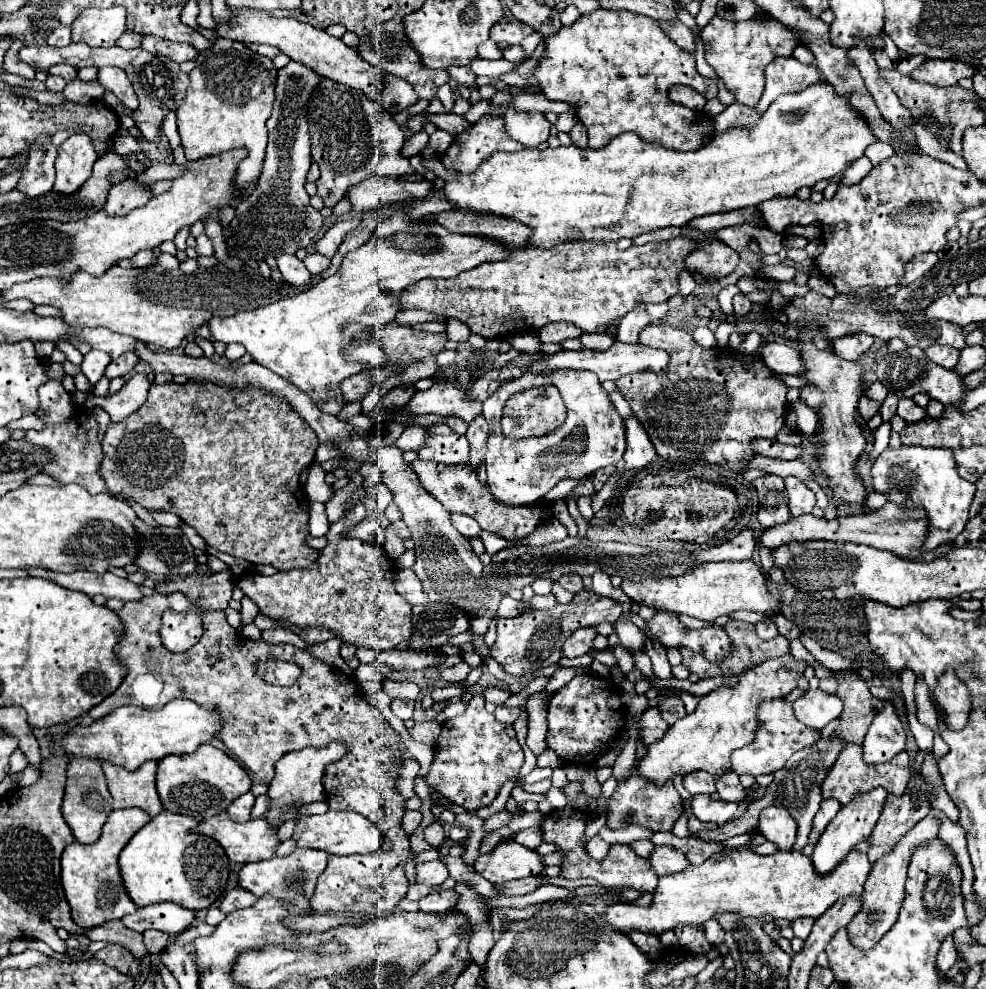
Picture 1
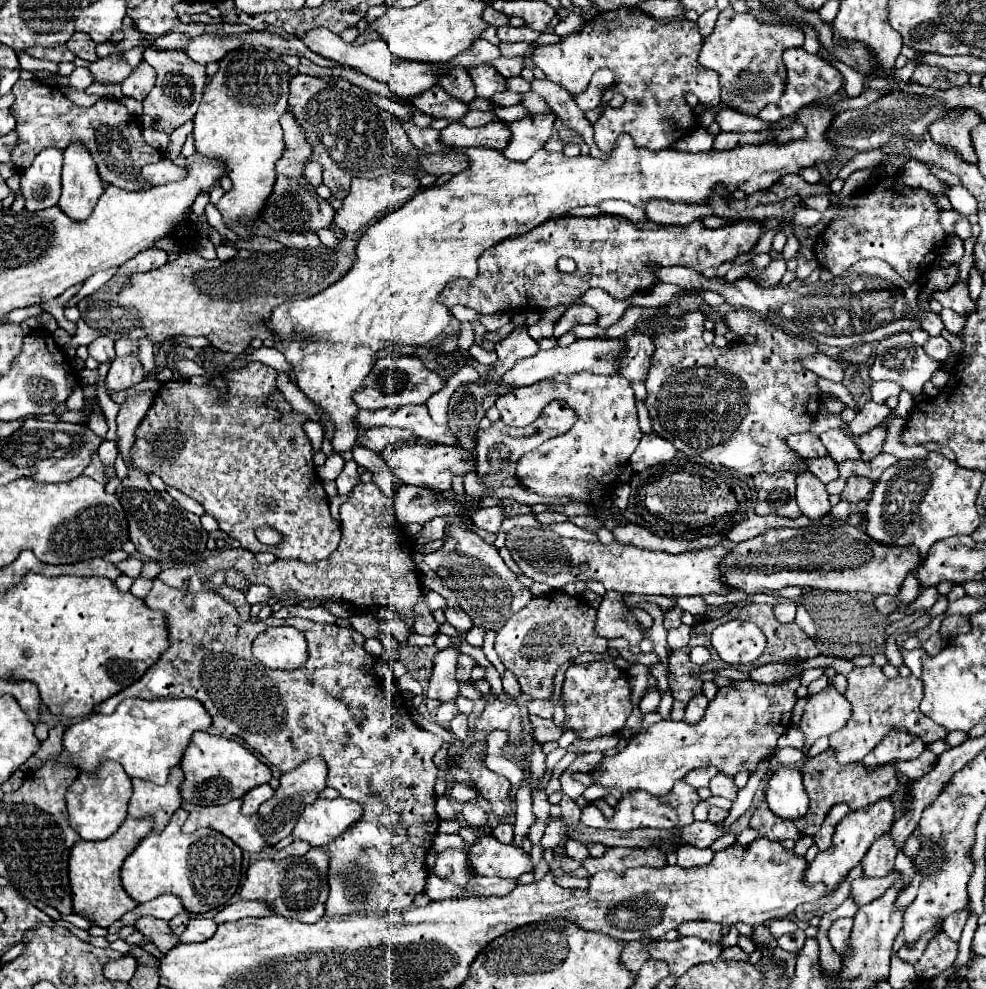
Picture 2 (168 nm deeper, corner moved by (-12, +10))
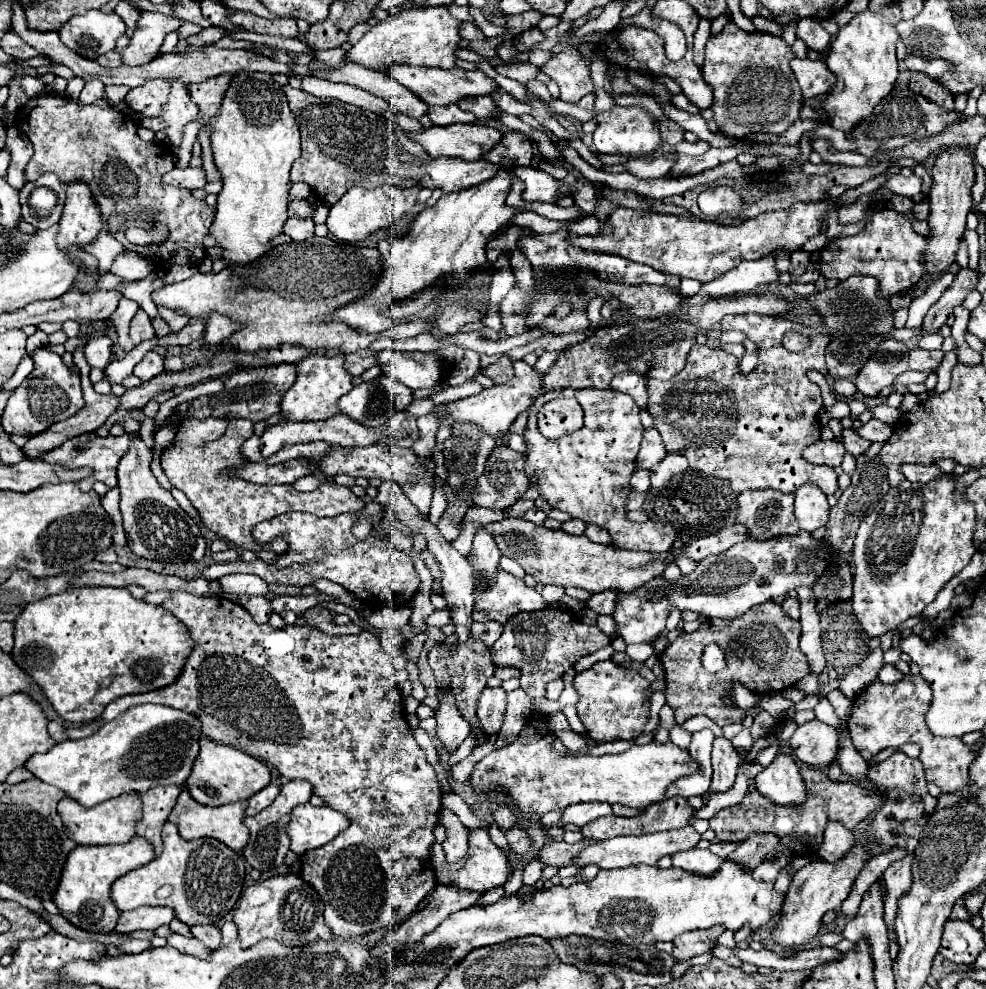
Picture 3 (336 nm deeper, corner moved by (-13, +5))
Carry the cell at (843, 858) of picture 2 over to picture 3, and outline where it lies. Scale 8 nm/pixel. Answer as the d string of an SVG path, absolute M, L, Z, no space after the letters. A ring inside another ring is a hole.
M854 846L850 850L850 854L836 864L814 862L814 864L806 864L802 870L798 870L794 874L790 890L784 898L782 914L780 914L780 920L774 928L772 940L782 948L804 946L810 940L814 940L822 928L822 916L828 910L838 910L842 906L842 902L848 898L848 892L850 892L856 876L860 874L862 866L866 864L866 860L868 860L868 854L864 852L864 848Z

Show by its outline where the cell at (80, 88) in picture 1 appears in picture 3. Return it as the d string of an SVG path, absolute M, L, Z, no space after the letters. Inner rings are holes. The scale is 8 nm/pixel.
M142 12L130 44L122 50L122 62L126 66L148 64L158 56L166 34L176 32L180 26L182 20L174 16L166 16L160 12Z

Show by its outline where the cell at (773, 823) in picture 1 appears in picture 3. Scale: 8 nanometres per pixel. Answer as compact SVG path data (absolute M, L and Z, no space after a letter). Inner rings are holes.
M778 754L770 766L756 776L756 788L776 804L802 804L804 782L790 754Z

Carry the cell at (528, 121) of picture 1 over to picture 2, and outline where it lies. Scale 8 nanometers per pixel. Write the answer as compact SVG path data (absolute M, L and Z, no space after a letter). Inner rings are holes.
M551 111L541 115L527 113L523 119L509 123L513 137L511 137L511 143L503 149L503 155L517 161L529 159L535 151L539 151L547 143L547 139L553 133L555 121L557 117Z

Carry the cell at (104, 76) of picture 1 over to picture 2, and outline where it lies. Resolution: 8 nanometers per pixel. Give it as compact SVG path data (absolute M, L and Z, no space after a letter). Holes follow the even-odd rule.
M141 61L127 79L123 79L121 89L125 97L133 97L137 101L141 101L143 97L149 95L149 91L153 89L155 83L155 69L151 65L147 65L145 61Z

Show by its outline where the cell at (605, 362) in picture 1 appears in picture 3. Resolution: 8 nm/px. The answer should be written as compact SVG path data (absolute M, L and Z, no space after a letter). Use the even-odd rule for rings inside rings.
M513 361L514 372L516 376L504 384L498 384L498 386L492 386L492 388L486 388L482 390L480 394L476 396L470 396L470 398L464 398L464 400L456 400L456 402L448 402L448 404L442 404L442 408L434 408L432 412L438 414L442 412L442 418L440 418L440 426L448 426L452 428L454 424L462 424L462 422L472 422L476 424L478 428L482 428L490 438L498 440L500 436L504 436L510 428L510 424L514 422L514 418L528 410L534 402L534 398L538 398L540 394L544 394L544 388L542 388L542 374L534 372L528 364L524 361Z

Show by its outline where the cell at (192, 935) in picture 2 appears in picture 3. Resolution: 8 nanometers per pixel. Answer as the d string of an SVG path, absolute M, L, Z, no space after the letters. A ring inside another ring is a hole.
M198 924L198 926L192 928L192 934L194 934L194 938L198 938L200 942L204 942L212 950L216 950L220 946L220 940L222 940L220 928L212 926L212 924L208 924L208 926L200 926Z

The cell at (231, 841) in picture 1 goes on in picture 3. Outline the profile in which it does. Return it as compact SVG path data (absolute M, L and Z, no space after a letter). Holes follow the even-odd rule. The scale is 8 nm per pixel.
M182 786L182 792L178 796L178 802L170 814L170 822L174 822L180 830L180 836L184 840L194 840L194 838L216 838L220 842L224 842L228 848L240 852L246 842L248 842L248 828L244 826L244 810L246 810L246 802L232 802L228 806L202 806L196 800L192 800L192 796L188 794L188 788Z

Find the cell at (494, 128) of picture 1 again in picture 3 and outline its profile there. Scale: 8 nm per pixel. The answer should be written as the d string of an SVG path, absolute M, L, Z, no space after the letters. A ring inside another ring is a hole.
M484 124L432 126L408 136L416 140L432 158L462 158L468 162L480 160L482 154L494 148L494 144L502 138L500 130Z

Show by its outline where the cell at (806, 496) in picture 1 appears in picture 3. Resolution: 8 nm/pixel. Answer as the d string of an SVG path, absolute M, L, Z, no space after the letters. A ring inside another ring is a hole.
M804 484L796 490L796 502L794 502L794 514L800 524L800 530L812 532L816 528L826 526L828 522L828 502L826 494L814 486L814 484Z

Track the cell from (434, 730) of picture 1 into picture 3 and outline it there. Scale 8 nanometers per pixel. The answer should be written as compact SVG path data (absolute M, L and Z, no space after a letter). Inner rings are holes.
M174 592L170 600L166 600L162 604L164 608L168 608L176 618L180 618L192 638L196 640L196 646L184 666L184 672L180 674L180 678L166 686L166 688L160 688L160 690L152 690L152 692L146 692L146 694L130 694L130 696L122 696L114 702L110 702L102 714L104 722L110 722L114 720L118 714L126 712L128 708L132 706L138 706L138 704L164 704L164 706L170 706L170 708L178 708L178 710L184 710L184 712L190 712L194 716L198 716L198 720L202 722L202 732L204 736L208 736L210 740L214 742L222 742L222 744L228 744L228 746L234 746L262 762L270 762L280 774L282 778L286 780L306 780L312 784L312 792L316 796L320 796L326 806L346 814L350 818L350 826L340 832L334 840L330 840L328 844L312 850L312 852L306 852L302 854L300 862L302 862L302 868L300 868L300 876L320 894L320 898L324 900L326 908L324 908L324 920L326 924L330 926L330 930L334 932L336 938L358 938L358 936L364 936L368 932L374 932L374 930L380 930L380 928L392 928L392 926L398 926L402 924L412 912L416 912L418 908L418 902L428 896L432 892L432 888L436 886L436 876L434 876L434 870L432 870L432 860L430 860L430 848L432 848L432 842L434 842L434 824L438 824L438 812L440 812L440 806L442 806L442 790L440 790L440 782L432 770L432 766L426 762L426 756L424 756L424 750L418 746L416 738L412 736L410 732L410 726L406 722L406 716L404 716L404 706L402 706L402 694L398 690L398 684L394 682L394 666L390 662L390 656L386 656L382 650L380 650L380 642L378 638L362 628L360 634L356 636L330 636L330 634L324 634L320 632L318 628L312 628L312 626L286 626L282 630L276 630L272 628L270 624L256 624L252 620L252 616L236 602L232 600L226 600L226 598L220 598L220 596L194 596L194 594L186 594L186 592Z

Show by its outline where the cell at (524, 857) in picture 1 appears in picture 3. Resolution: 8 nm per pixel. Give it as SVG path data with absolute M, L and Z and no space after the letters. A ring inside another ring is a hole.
M472 830L470 832L470 848L468 854L464 856L464 860L456 862L456 864L442 864L434 868L436 872L436 880L440 884L448 884L454 888L462 888L462 890L476 890L476 892L486 892L494 886L504 886L506 876L510 872L510 862L504 856L504 852L492 844L490 836L486 830Z

